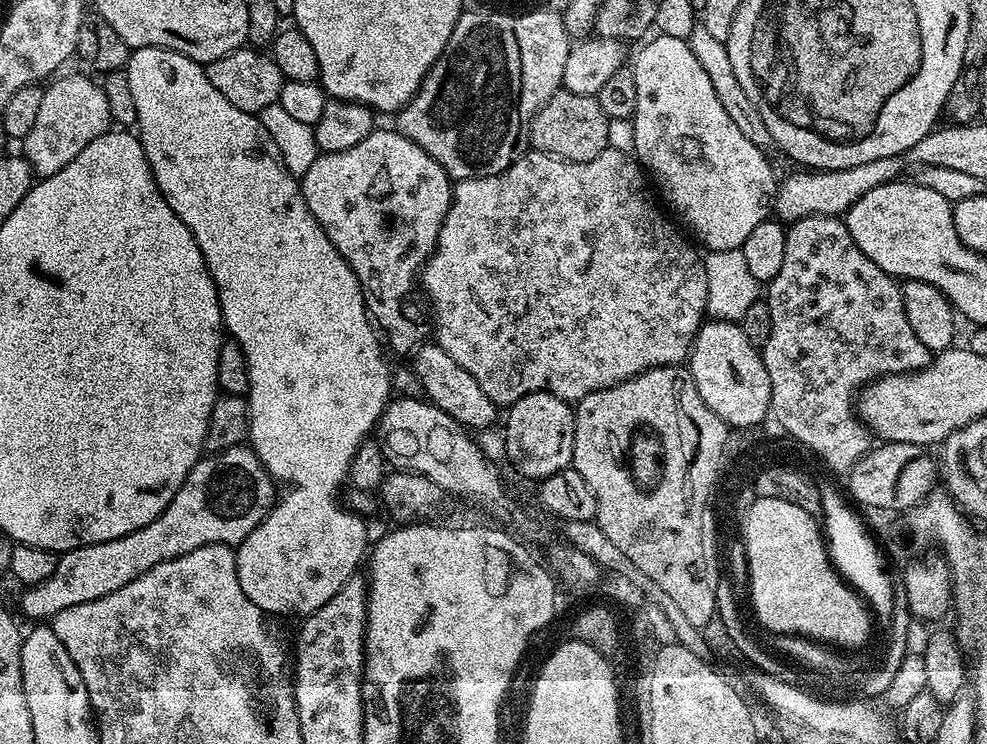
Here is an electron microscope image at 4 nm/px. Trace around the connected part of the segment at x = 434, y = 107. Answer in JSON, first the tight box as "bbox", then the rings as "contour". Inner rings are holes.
{"bbox":[395,11,570,181],"contour":[[[461,11],[458,22],[450,34],[450,42],[446,42],[442,54],[436,59],[434,66],[430,66],[430,70],[424,75],[424,81],[418,86],[418,90],[412,95],[410,102],[406,102],[406,106],[395,113],[395,131],[401,132],[406,138],[410,138],[410,142],[422,146],[422,150],[426,150],[426,154],[430,154],[430,158],[434,158],[434,162],[440,164],[442,170],[446,170],[446,174],[453,181],[469,180],[475,176],[498,174],[511,166],[512,163],[516,161],[516,157],[521,155],[522,147],[520,148],[520,143],[522,145],[525,143],[528,134],[528,125],[538,109],[540,109],[553,94],[561,91],[563,70],[565,69],[569,47],[570,37],[564,25],[563,15],[561,15],[559,11],[524,12],[521,16],[515,16],[512,12]]]}

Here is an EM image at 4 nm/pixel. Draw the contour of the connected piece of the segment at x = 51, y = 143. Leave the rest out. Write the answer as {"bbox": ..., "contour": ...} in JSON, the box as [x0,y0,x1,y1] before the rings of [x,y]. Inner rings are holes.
{"bbox":[22,76,112,177],"contour":[[[64,76],[53,79],[44,88],[42,106],[30,134],[22,142],[22,155],[37,177],[53,176],[69,162],[74,162],[94,138],[109,131],[112,119],[110,106],[106,106],[106,94],[99,83],[88,76]]]}

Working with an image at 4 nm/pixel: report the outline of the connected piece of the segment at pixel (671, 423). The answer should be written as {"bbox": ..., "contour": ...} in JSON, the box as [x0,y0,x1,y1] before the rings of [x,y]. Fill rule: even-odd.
{"bbox":[571,364,729,629],"contour":[[[667,364],[661,368],[651,368],[645,372],[640,372],[634,378],[618,382],[609,388],[594,390],[586,394],[586,398],[575,401],[574,411],[574,454],[572,455],[571,468],[580,475],[586,482],[586,486],[592,491],[592,496],[596,499],[596,518],[595,522],[601,528],[602,533],[614,542],[618,549],[622,550],[630,558],[638,569],[642,570],[649,578],[654,578],[662,590],[666,591],[674,598],[675,605],[682,610],[683,616],[694,627],[707,629],[707,624],[712,619],[716,620],[718,588],[719,583],[716,580],[716,562],[713,555],[712,540],[710,533],[710,522],[708,521],[708,508],[705,507],[705,501],[708,500],[709,484],[712,484],[713,473],[716,472],[716,464],[719,460],[720,452],[729,447],[728,432],[729,425],[702,402],[702,394],[698,394],[698,386],[694,382],[691,371],[687,367],[679,364]]]}

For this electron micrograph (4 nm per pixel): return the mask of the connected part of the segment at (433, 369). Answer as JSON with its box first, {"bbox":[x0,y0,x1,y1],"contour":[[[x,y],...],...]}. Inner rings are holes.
{"bbox":[410,342,498,430],"contour":[[[434,342],[421,343],[411,360],[410,368],[415,373],[420,383],[420,391],[428,403],[450,414],[450,418],[454,418],[462,427],[469,430],[488,428],[495,422],[498,405],[490,402],[490,398],[486,398],[477,380],[463,366],[458,366],[458,362],[454,362],[454,358],[450,358],[450,354],[442,350],[442,346]]]}

